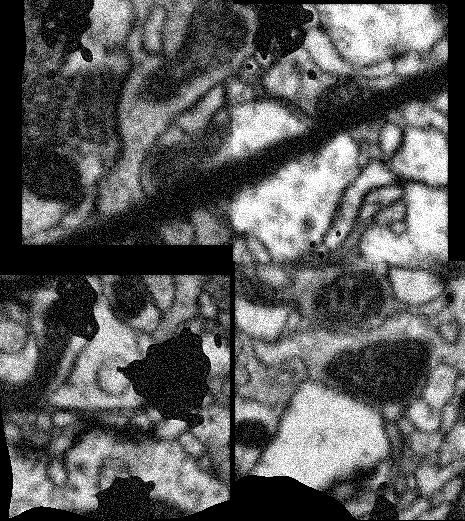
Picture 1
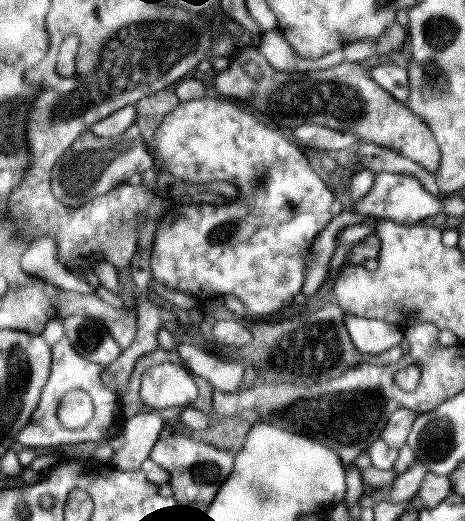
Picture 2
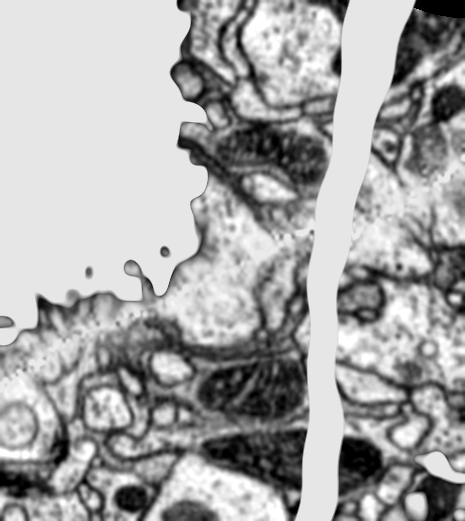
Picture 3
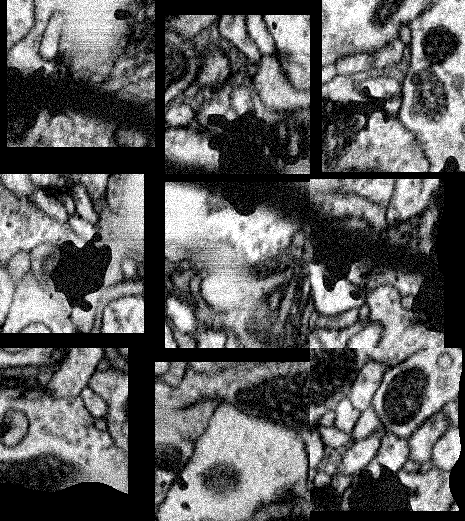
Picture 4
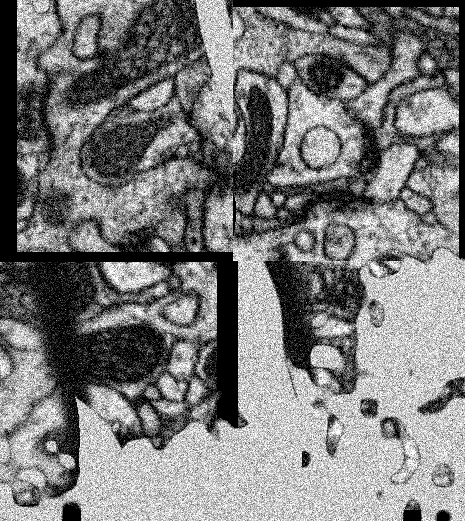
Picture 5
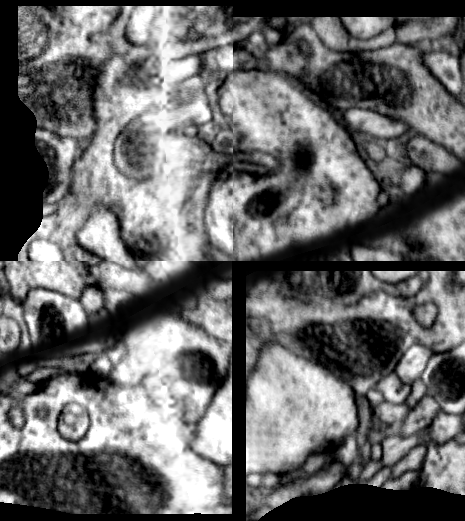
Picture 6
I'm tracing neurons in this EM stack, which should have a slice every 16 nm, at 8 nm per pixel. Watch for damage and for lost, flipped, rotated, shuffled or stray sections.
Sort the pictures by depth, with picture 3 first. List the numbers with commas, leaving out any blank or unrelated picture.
3, 4, 5, 2, 6, 1

